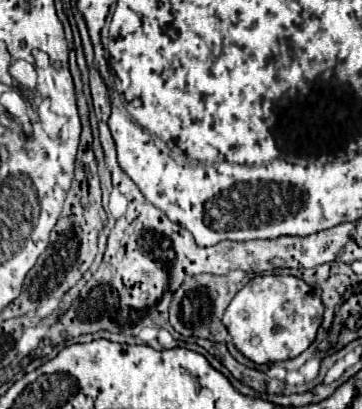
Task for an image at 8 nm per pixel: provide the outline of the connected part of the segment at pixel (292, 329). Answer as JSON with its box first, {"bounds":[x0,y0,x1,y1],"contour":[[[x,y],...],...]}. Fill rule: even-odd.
{"bounds":[223,275,323,365],"contour":[[[257,275],[233,297],[223,325],[241,355],[257,365],[267,365],[301,355],[317,337],[323,309],[323,301],[305,281],[291,275]]]}

